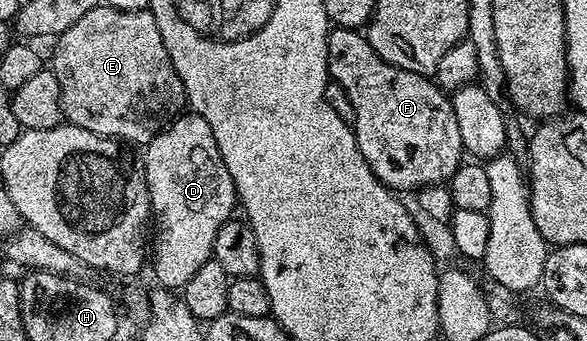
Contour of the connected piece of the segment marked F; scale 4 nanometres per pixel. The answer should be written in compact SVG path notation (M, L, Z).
M345 26L330 29L327 64L330 79L338 82L343 92L347 92L347 100L351 100L351 125L359 144L359 152L363 152L371 172L375 172L384 186L394 192L416 192L423 186L448 183L463 161L461 137L450 95L432 77L387 64L387 60L380 58L375 48L371 48L368 37L360 29L349 30Z

